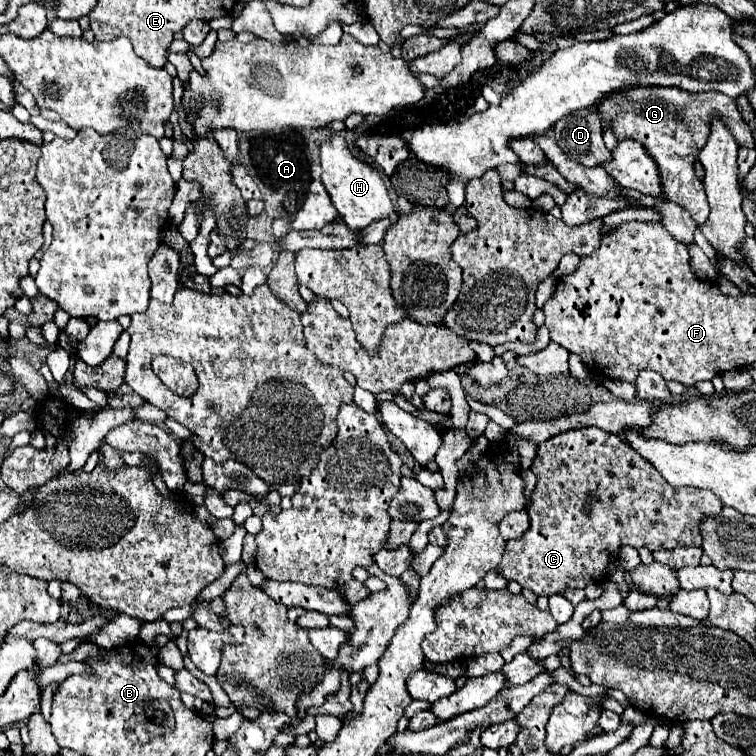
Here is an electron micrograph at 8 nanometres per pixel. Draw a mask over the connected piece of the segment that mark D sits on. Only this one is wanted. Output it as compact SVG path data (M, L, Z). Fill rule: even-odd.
M597 108L569 112L569 116L555 122L553 132L559 148L585 166L597 166L599 162L607 162L611 156L603 144L601 116Z

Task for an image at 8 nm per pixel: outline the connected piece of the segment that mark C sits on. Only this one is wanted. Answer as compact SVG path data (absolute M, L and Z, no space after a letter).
M579 428L579 430L569 430L569 432L561 432L549 440L545 440L543 444L539 444L539 452L537 458L531 466L531 470L537 476L537 486L531 492L531 504L527 506L529 510L529 518L531 518L531 526L525 532L523 538L517 540L509 540L507 542L507 550L503 554L503 560L499 564L499 572L507 578L507 580L515 580L517 584L521 584L521 588L529 588L533 590L537 596L551 596L557 592L563 592L565 588L585 588L587 584L601 584L607 580L607 566L617 562L619 558L619 550L623 546L633 546L633 548L649 548L653 550L675 550L679 546L697 546L701 548L703 544L703 536L701 536L701 522L715 518L723 504L717 496L713 496L713 492L709 490L695 490L695 488L673 488L669 484L665 484L665 480L661 480L661 476L657 476L657 470L651 464L645 464L645 460L641 460L641 456L637 456L637 452L633 452L633 448L629 448L629 444L625 444L617 434L611 432L603 432L599 428Z

